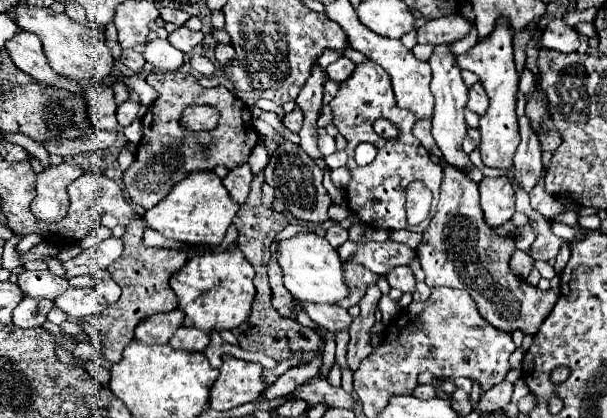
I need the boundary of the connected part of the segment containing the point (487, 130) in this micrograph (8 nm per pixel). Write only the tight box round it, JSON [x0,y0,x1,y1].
[456,19,520,169]

